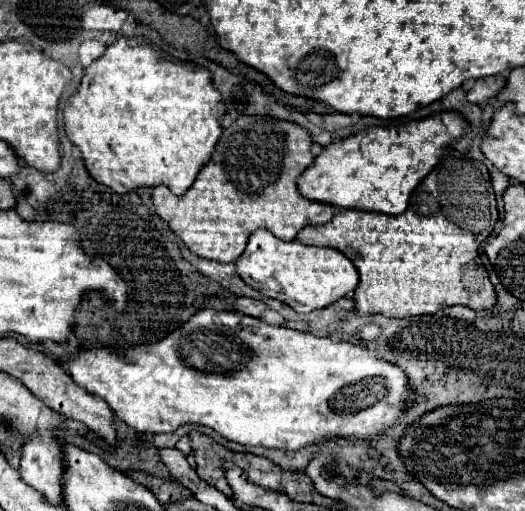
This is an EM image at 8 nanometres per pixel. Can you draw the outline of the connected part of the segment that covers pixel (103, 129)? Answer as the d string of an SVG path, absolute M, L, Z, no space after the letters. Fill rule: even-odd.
M119 37L117 41L113 41L107 51L95 59L89 69L85 69L85 75L81 79L81 87L79 91L69 99L69 107L65 107L63 111L63 117L65 117L65 131L67 131L67 137L81 149L83 153L83 161L85 161L85 167L89 171L89 175L101 183L101 185L107 185L107 187L125 187L125 189L139 189L139 187L155 187L155 185L167 185L173 195L183 195L191 185L193 185L193 179L197 179L197 171L201 171L201 167L209 161L209 155L213 153L213 147L217 145L217 139L221 137L221 117L227 113L227 107L225 107L225 101L223 101L223 95L221 91L213 85L213 75L209 69L197 65L197 63L189 63L189 61L169 61L169 59L163 59L157 55L157 51L147 45L147 43L137 43L137 37Z

